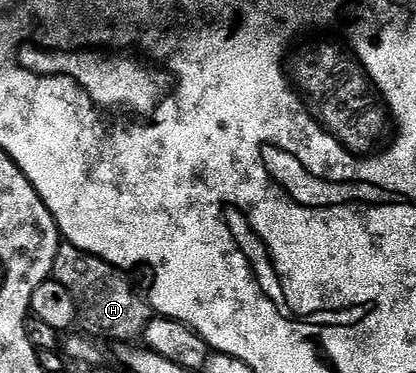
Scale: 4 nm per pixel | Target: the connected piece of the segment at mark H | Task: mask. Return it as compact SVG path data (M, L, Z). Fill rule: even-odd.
M66 242L59 245L53 279L61 282L69 294L73 294L79 315L78 327L92 338L110 342L135 342L142 337L147 323L153 319L150 303L135 293L127 276L130 275L124 269L115 268L109 262L81 251L77 246Z

